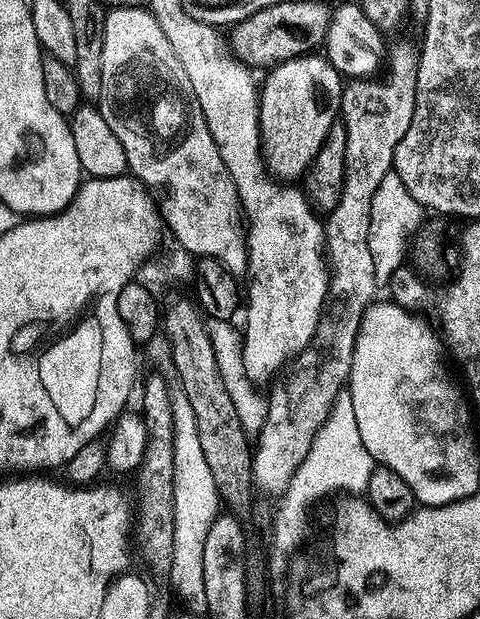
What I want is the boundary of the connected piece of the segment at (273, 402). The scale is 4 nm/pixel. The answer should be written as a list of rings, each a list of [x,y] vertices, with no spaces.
[[[398,40],[391,48],[389,45],[385,53],[386,76],[380,77],[379,80],[354,78],[342,89],[340,123],[346,127],[348,146],[344,154],[344,186],[340,194],[340,202],[336,202],[336,210],[329,212],[324,220],[324,257],[328,265],[328,295],[322,309],[322,317],[318,319],[316,334],[310,340],[310,345],[285,365],[284,371],[273,381],[274,389],[268,392],[266,421],[262,431],[257,433],[256,447],[252,452],[254,483],[261,491],[262,488],[266,492],[274,492],[273,494],[286,491],[291,476],[296,474],[304,458],[308,458],[308,450],[316,434],[324,426],[334,405],[334,399],[349,381],[352,354],[362,315],[370,309],[371,304],[375,303],[374,291],[379,291],[380,288],[376,282],[376,266],[372,266],[372,250],[368,250],[372,198],[376,190],[380,190],[380,182],[384,182],[384,174],[388,174],[393,169],[396,146],[400,146],[400,138],[404,138],[404,134],[408,134],[408,126],[412,126],[412,114],[416,106],[419,51],[419,45],[415,41],[413,44],[410,40]]]

